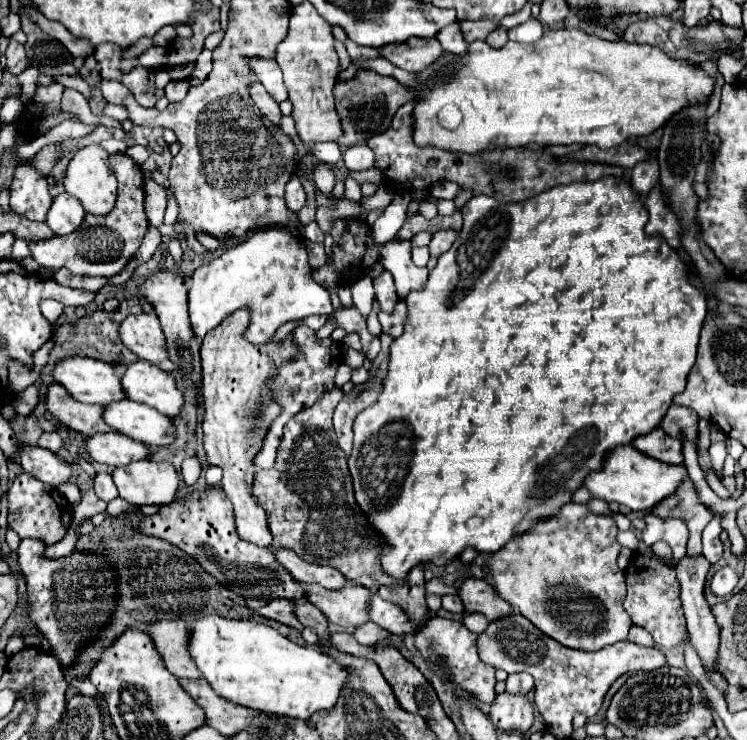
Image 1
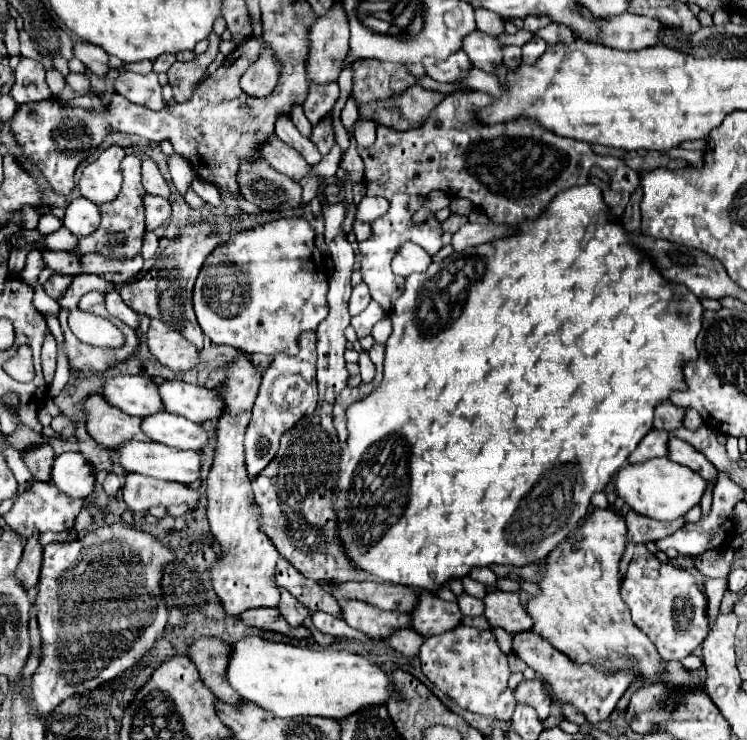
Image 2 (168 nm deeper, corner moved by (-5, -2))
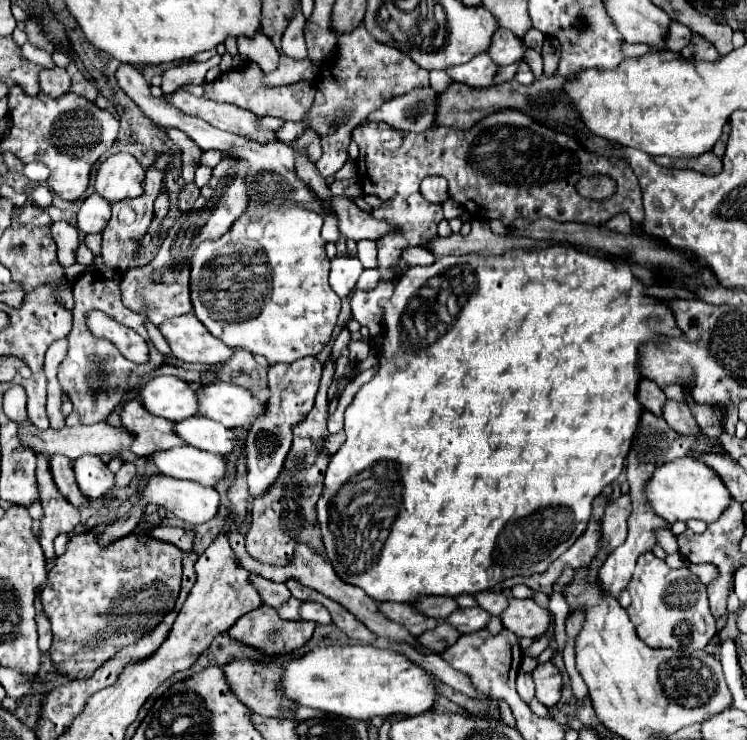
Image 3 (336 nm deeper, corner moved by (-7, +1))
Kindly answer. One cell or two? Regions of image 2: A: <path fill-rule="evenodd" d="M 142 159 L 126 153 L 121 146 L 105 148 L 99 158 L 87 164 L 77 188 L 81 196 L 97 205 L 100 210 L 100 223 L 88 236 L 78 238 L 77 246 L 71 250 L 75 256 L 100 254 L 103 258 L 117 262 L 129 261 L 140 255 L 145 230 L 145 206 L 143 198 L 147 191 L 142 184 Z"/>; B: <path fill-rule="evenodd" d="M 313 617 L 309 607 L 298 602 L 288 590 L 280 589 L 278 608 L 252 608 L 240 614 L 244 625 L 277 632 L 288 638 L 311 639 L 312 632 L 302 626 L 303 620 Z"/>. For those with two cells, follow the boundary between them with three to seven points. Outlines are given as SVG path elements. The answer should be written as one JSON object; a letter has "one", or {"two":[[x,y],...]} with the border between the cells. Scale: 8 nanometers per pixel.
{"A":{"two":[[126,153],[119,163],[122,181],[116,198],[103,203],[99,207]]},"B":{"two":[[278,608],[282,617],[288,623],[295,626],[301,625]]}}

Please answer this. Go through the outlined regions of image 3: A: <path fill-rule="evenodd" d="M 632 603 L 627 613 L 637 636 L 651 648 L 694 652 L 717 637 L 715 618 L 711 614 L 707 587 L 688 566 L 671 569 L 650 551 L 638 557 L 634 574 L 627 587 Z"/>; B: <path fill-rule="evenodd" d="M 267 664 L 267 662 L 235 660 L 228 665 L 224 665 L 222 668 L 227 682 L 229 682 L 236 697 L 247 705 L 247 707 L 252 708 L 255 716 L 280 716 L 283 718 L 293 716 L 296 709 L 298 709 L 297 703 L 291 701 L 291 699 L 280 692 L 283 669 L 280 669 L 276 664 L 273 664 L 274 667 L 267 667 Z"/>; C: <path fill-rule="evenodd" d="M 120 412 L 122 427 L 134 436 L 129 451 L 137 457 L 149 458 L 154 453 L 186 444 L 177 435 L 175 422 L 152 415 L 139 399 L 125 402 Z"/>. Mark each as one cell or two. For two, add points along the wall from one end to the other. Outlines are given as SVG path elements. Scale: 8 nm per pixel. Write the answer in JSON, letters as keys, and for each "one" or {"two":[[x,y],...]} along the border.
{"A":"one","B":"one","C":"one"}

